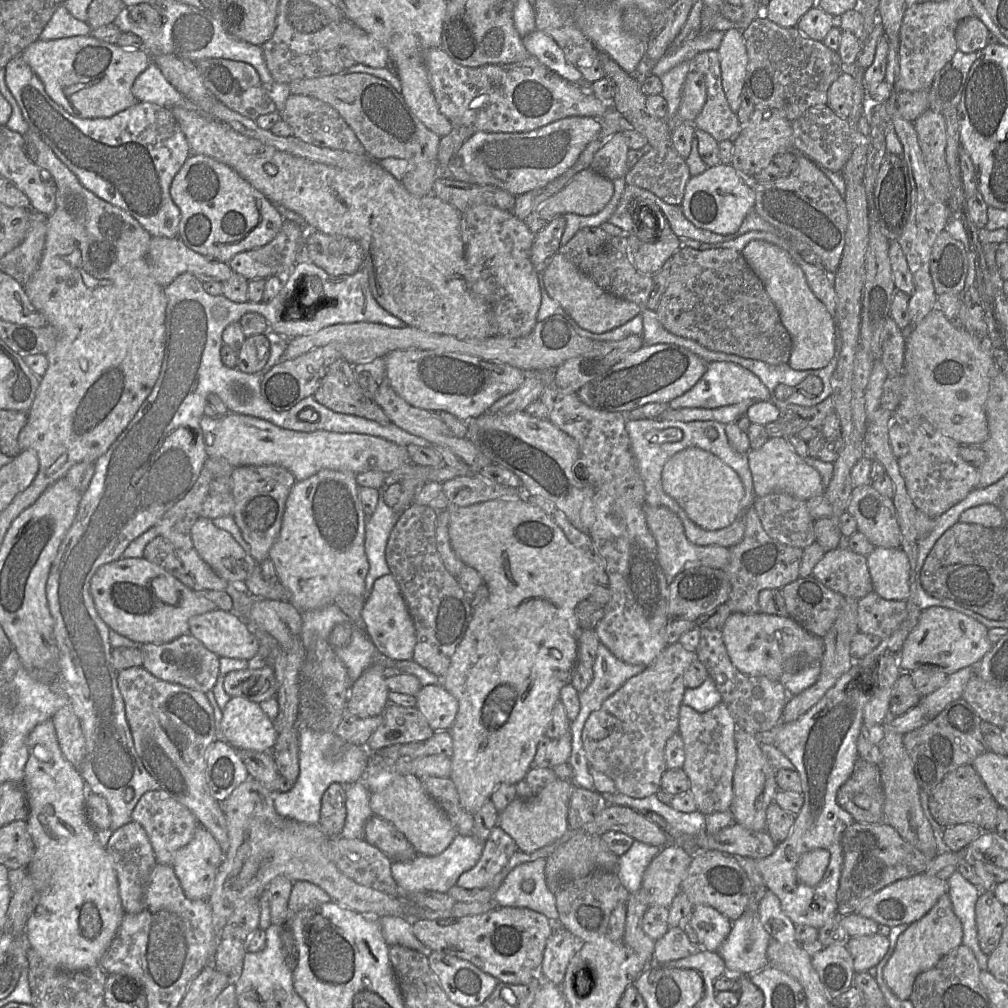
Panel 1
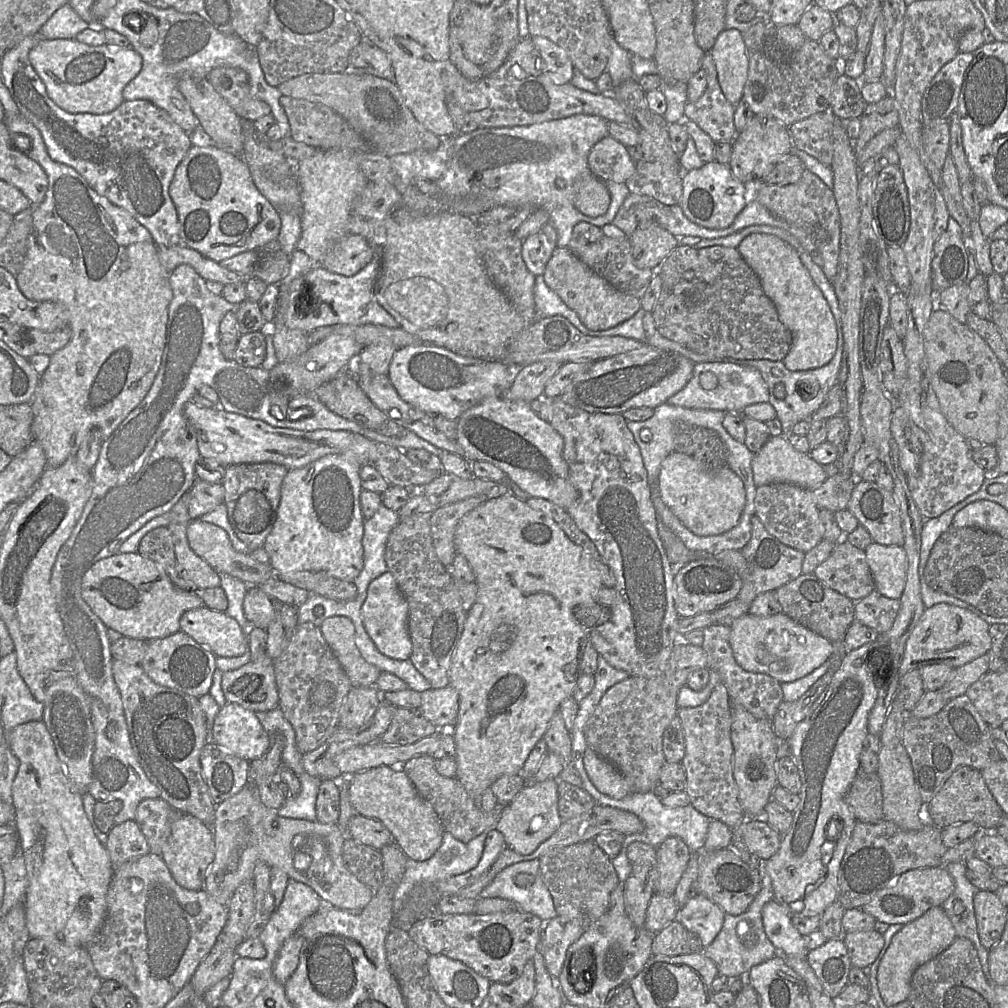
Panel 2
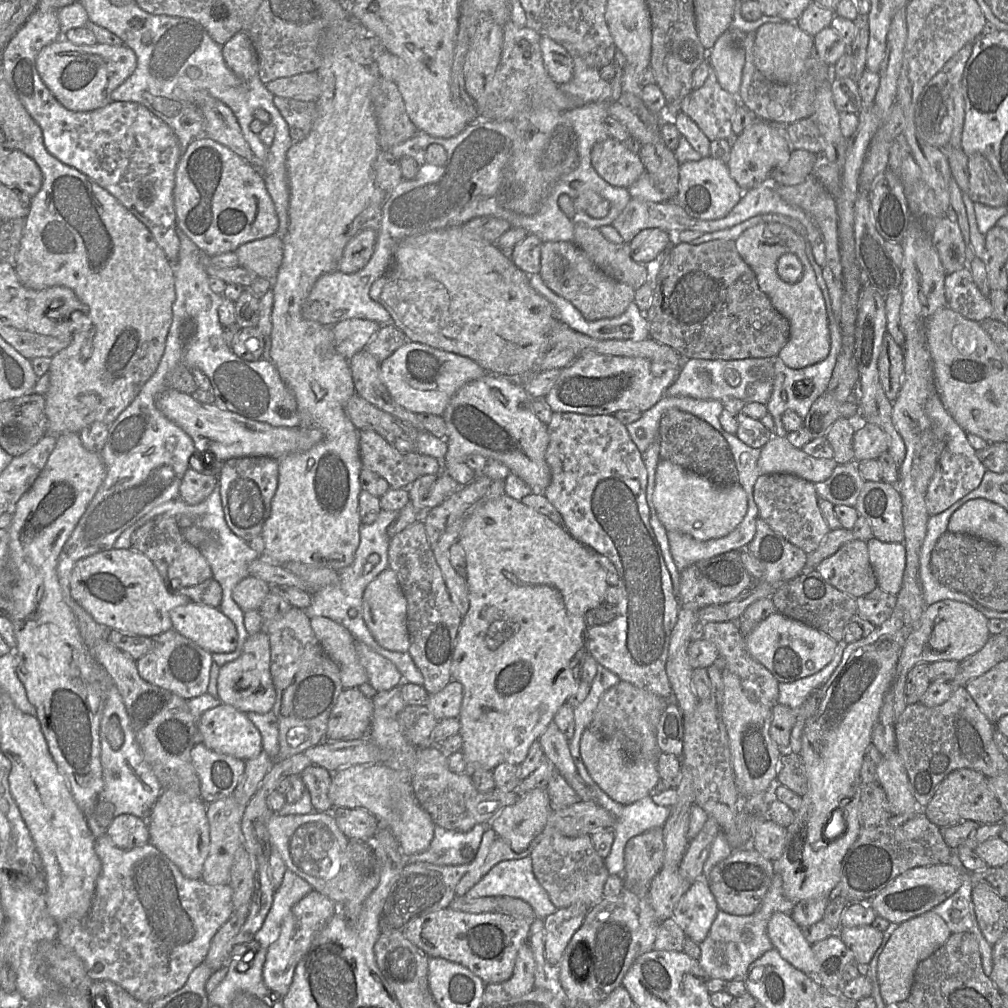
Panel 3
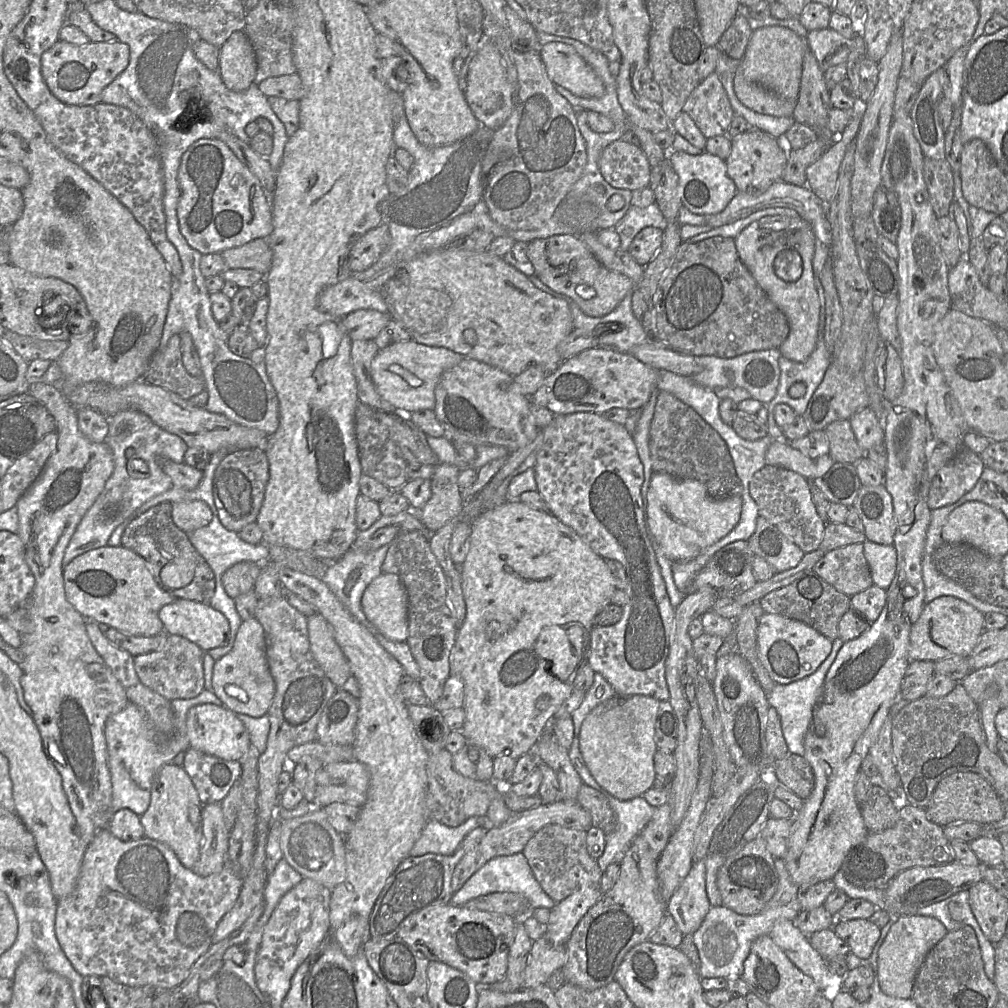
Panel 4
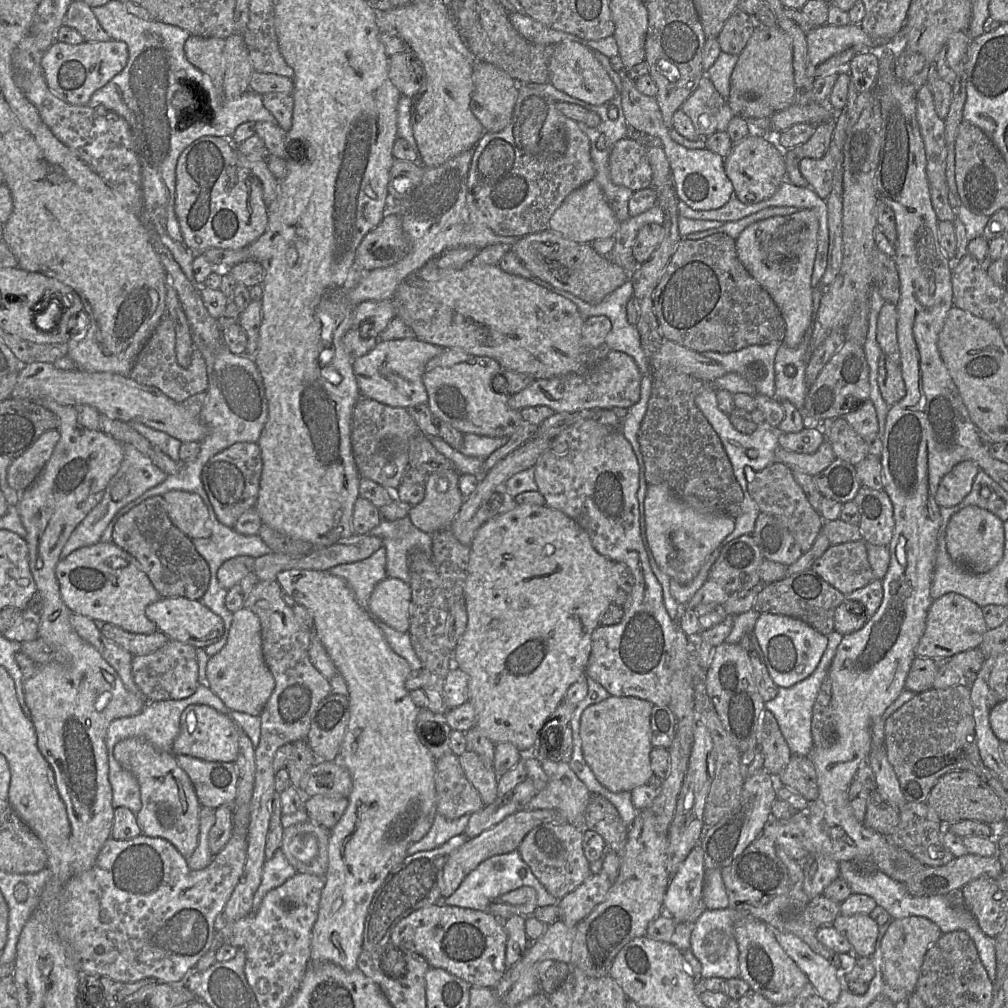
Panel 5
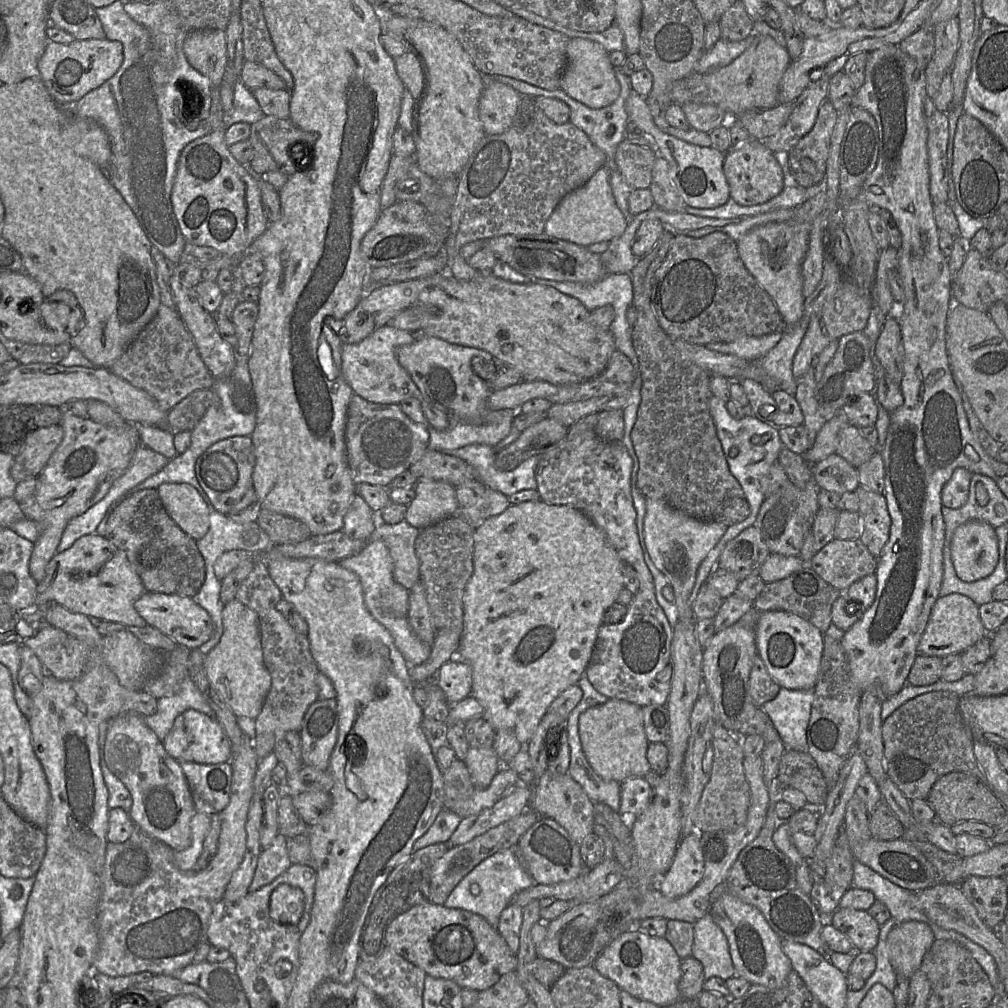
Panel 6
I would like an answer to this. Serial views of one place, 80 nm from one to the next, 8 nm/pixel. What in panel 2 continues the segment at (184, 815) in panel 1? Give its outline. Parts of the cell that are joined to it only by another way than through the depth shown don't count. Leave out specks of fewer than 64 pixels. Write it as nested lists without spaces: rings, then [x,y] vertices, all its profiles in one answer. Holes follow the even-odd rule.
[[[147,798],[139,803],[135,821],[145,835],[152,853],[162,855],[176,813],[162,798]]]

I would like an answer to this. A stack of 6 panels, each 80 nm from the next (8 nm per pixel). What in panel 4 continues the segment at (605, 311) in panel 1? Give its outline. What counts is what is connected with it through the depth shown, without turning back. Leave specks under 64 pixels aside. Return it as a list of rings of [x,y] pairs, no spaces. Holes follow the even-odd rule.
[[[562,234],[536,239],[527,243],[527,256],[534,267],[534,275],[555,292],[573,299],[588,316],[604,316],[613,311],[626,294],[635,289],[634,282],[627,276],[605,268],[592,254],[586,244],[577,235]]]

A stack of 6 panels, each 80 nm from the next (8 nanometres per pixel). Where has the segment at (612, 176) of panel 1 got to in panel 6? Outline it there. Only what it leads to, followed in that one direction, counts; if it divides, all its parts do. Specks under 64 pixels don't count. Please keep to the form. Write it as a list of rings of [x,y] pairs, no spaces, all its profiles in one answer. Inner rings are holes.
[[[623,140],[615,152],[615,163],[633,189],[647,189],[658,153],[651,148]]]

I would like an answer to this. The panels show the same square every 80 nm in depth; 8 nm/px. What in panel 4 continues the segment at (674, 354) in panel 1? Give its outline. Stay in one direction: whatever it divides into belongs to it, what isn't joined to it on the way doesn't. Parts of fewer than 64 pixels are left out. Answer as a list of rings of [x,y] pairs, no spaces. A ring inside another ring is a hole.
[[[613,348],[586,349],[562,361],[529,397],[531,405],[546,407],[555,415],[577,412],[603,414],[612,408],[640,411],[657,386],[658,371],[627,352]]]

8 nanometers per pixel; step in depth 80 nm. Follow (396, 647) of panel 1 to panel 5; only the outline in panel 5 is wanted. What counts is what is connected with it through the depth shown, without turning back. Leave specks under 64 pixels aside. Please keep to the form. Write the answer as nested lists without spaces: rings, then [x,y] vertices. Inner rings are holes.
[[[387,577],[379,582],[369,599],[370,612],[399,632],[408,632],[411,589],[397,578]]]

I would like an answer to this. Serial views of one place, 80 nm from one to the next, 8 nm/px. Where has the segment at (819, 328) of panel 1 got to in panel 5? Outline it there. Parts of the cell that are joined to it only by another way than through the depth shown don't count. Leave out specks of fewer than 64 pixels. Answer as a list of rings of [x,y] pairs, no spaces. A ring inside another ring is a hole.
[[[799,209],[789,216],[772,217],[747,227],[736,239],[739,260],[770,295],[785,323],[782,344],[797,347],[813,323],[813,288],[811,277],[817,251],[819,219],[813,210]]]

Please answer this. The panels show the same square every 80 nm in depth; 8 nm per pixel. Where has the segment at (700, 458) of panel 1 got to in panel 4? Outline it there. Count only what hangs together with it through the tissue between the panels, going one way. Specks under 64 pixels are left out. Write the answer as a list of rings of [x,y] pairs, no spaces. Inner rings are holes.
[[[654,472],[650,480],[647,502],[648,533],[673,563],[697,557],[706,548],[730,533],[740,520],[743,499],[741,495],[736,495],[716,500],[708,494],[705,485],[697,480],[680,480],[666,473]]]

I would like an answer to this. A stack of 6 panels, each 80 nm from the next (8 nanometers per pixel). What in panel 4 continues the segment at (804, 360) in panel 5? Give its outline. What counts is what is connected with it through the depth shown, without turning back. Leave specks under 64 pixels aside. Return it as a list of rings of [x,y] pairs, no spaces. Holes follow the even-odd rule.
[[[820,329],[816,348],[806,361],[795,362],[780,356],[778,360],[780,377],[776,394],[765,405],[768,410],[768,435],[773,440],[784,440],[782,429],[777,425],[774,418],[773,412],[776,405],[786,404],[794,410],[797,416],[803,416],[813,393],[822,382],[832,360],[831,349],[826,346]],[[797,382],[805,384],[806,392],[802,397],[791,398],[788,393],[789,388]]]

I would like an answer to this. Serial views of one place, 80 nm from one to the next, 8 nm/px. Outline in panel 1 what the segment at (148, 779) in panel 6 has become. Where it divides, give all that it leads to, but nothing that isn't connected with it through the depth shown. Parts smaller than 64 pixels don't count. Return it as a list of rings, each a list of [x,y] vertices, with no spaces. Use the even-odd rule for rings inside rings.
[[[199,825],[191,841],[176,852],[171,867],[189,899],[208,900],[223,859],[223,849],[212,834]]]

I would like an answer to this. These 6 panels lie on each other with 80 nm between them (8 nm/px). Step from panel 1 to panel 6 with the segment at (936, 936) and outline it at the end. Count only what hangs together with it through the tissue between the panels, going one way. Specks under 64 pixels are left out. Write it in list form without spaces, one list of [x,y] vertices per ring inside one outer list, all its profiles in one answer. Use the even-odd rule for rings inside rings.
[[[923,922],[896,924],[887,936],[889,961],[895,973],[910,979],[920,969],[934,941],[933,931]]]

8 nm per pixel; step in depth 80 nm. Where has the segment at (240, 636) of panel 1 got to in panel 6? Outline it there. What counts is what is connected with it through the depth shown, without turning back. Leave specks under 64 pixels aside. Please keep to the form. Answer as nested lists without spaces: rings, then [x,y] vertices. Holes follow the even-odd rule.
[[[146,592],[135,602],[134,607],[148,626],[156,628],[178,646],[191,650],[198,649],[207,642],[215,630],[208,612],[189,597]]]

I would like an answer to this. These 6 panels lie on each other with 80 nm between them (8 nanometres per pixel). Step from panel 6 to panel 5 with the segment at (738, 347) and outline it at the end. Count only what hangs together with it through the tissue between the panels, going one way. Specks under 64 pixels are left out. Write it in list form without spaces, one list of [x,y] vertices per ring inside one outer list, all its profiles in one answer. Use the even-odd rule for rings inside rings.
[[[774,341],[765,345],[747,346],[731,352],[704,351],[701,353],[720,363],[727,373],[737,373],[743,377],[755,388],[756,393],[773,398],[775,394],[775,356],[781,344],[781,341]]]

